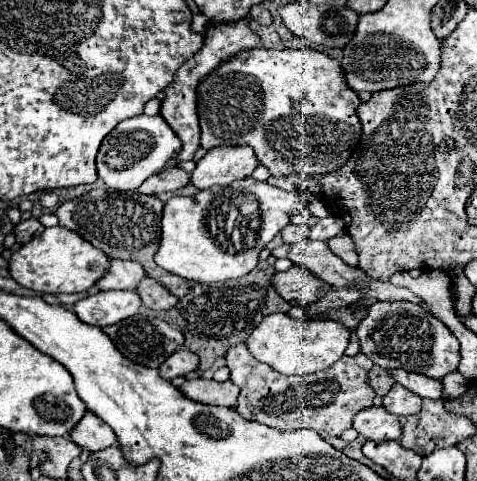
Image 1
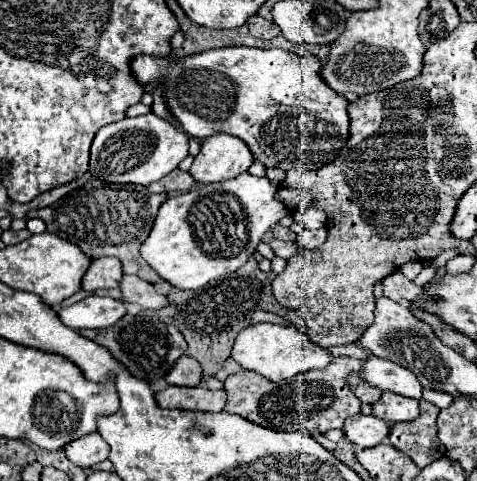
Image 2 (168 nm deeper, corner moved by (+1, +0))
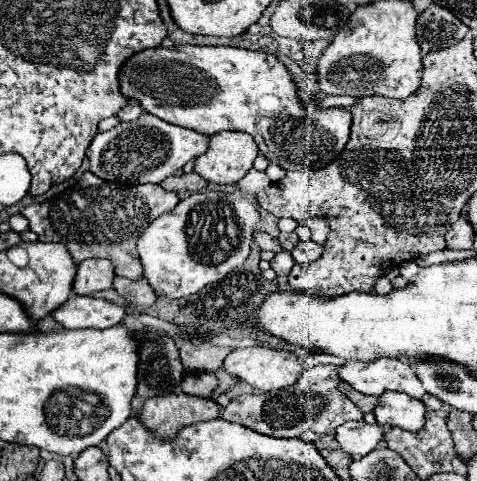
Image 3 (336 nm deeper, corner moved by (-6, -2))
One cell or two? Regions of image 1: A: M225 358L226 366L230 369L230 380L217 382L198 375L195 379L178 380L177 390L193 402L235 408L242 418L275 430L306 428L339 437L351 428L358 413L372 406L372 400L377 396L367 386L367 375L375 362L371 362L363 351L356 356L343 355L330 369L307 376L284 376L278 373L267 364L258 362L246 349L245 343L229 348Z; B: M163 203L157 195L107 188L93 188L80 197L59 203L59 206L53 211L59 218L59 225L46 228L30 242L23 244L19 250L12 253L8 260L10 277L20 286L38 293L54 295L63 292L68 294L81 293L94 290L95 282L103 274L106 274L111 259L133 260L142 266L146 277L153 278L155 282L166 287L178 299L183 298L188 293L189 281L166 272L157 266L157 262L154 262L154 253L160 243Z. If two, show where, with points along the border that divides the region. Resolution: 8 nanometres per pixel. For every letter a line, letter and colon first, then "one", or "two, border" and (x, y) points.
A: two, border (230, 379), (238, 389), (235, 407)
B: two, border (59, 225), (71, 229), (79, 237), (82, 237), (111, 258)

